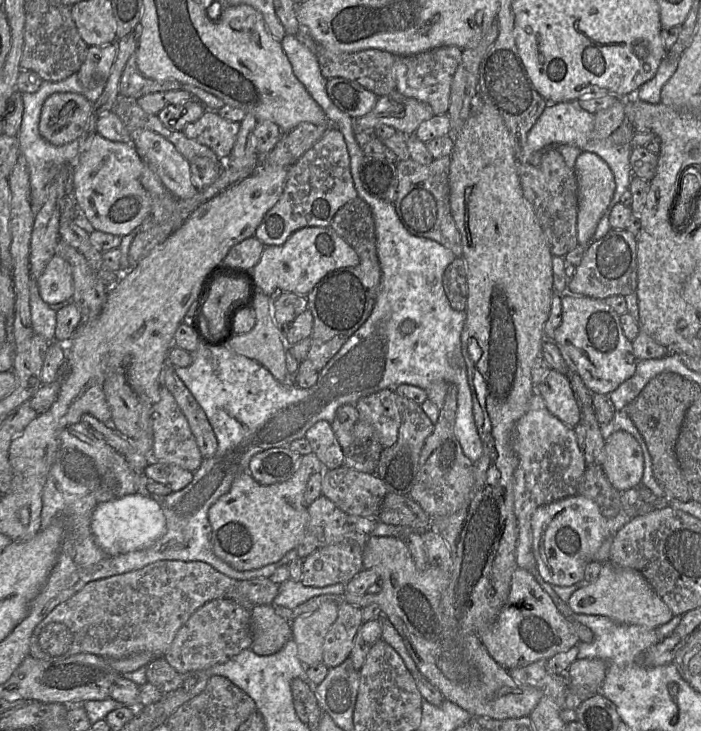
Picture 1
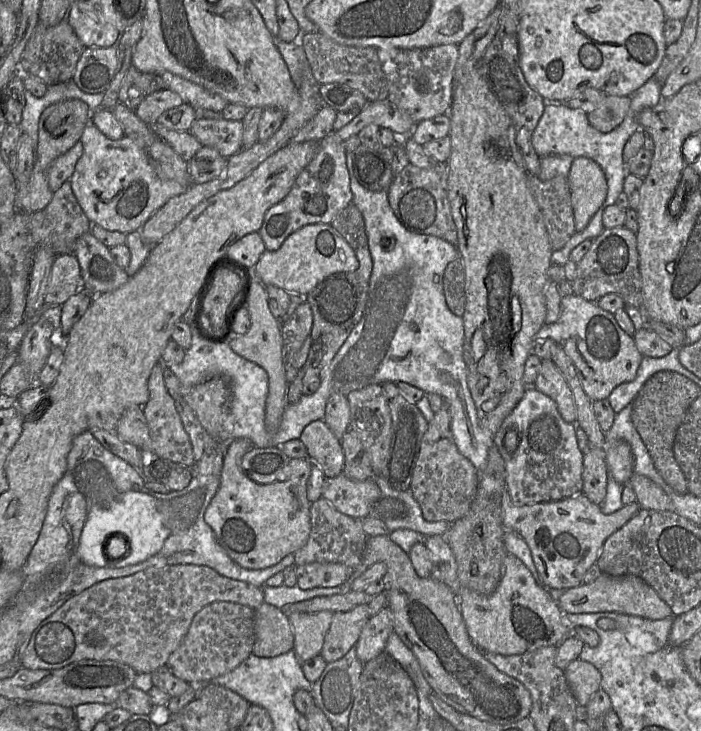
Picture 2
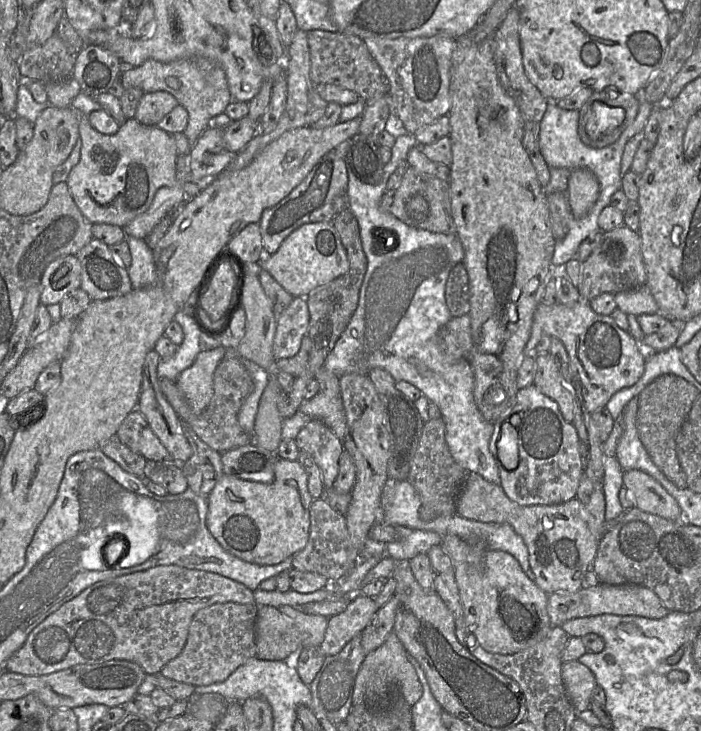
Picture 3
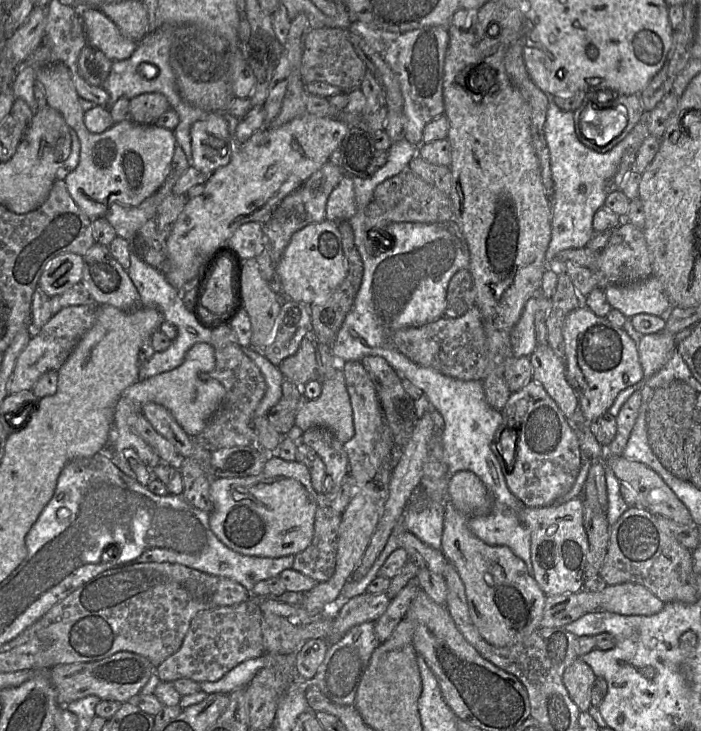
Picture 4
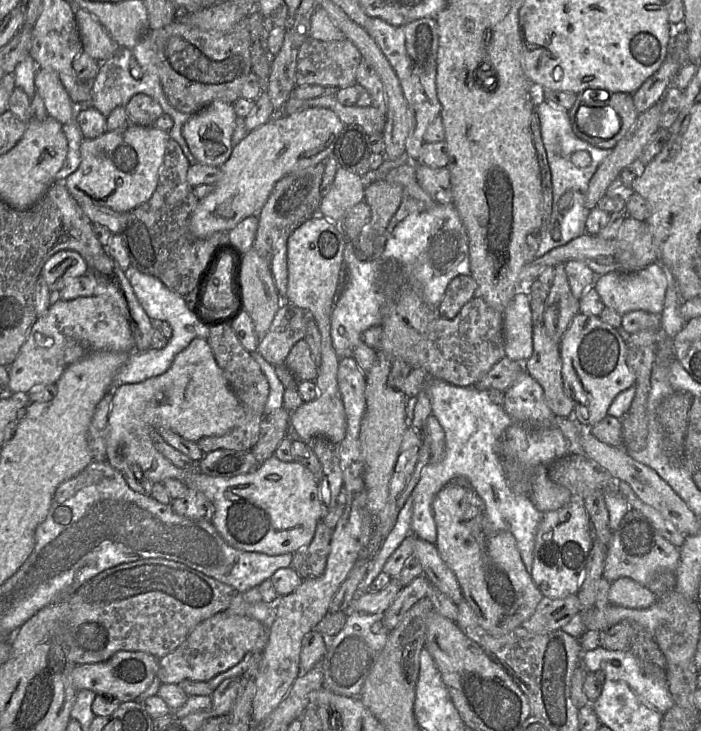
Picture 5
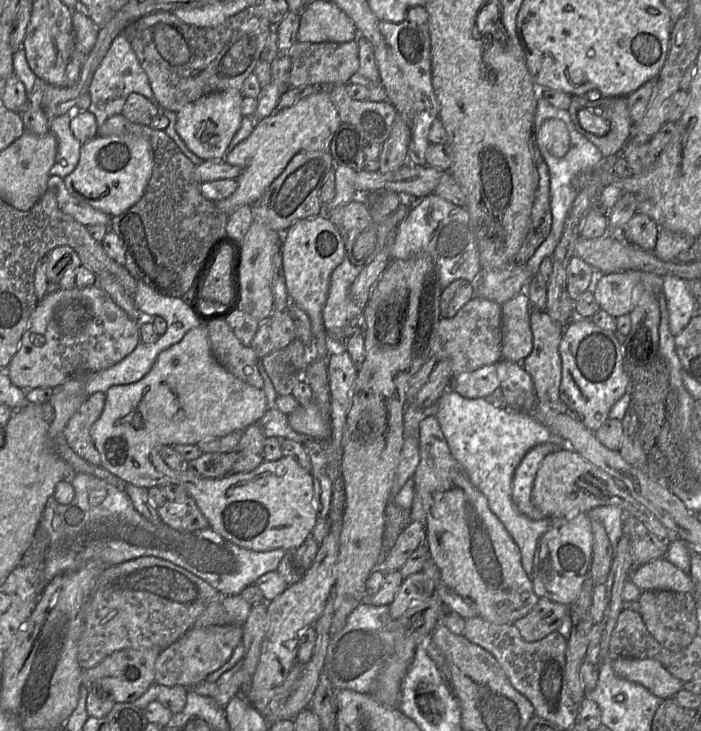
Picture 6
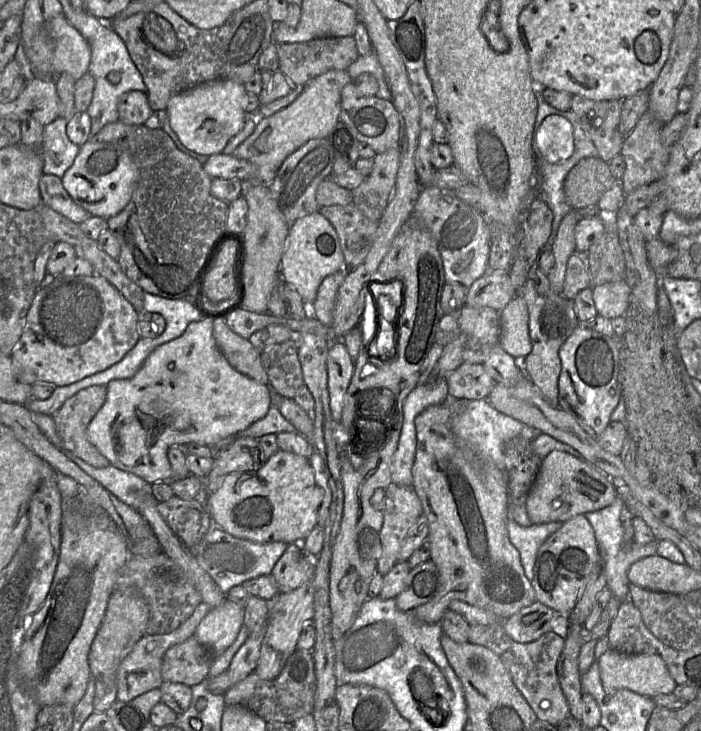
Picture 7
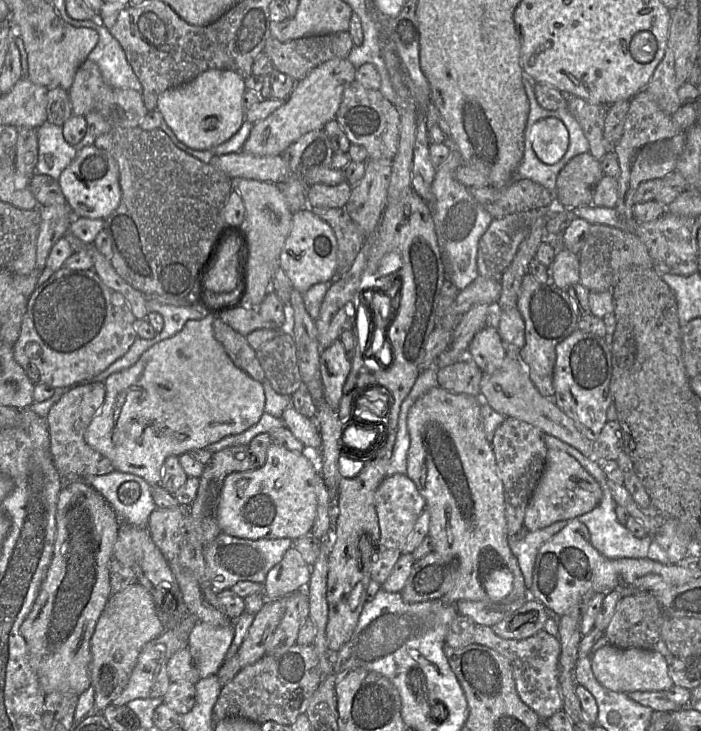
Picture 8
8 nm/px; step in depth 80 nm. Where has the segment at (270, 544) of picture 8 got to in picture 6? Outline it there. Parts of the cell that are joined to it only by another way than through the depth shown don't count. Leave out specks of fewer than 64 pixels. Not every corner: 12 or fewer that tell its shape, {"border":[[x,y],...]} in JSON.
{"border":[[84,473],[50,496],[46,583],[91,561],[154,556],[222,596],[289,552],[246,549],[211,527],[153,524],[126,491]]}

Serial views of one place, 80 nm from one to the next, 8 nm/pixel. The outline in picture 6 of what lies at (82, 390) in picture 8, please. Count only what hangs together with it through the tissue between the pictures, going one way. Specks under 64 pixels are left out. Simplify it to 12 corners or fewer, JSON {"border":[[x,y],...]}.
{"border":[[104,392],[88,395],[64,429],[69,447],[94,465],[101,457],[91,437]]}

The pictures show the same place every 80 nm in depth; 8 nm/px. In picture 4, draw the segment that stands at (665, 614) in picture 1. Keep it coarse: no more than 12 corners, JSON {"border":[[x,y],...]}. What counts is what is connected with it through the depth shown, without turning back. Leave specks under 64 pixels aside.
{"border":[[637,583],[546,597],[540,628],[593,612],[650,616],[664,604]]}

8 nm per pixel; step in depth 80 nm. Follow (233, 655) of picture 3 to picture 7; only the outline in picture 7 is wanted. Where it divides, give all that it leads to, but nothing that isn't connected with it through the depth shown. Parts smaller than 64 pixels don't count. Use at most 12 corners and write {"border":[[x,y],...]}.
{"border":[[193,636],[163,656],[164,682],[209,677],[213,657]]}

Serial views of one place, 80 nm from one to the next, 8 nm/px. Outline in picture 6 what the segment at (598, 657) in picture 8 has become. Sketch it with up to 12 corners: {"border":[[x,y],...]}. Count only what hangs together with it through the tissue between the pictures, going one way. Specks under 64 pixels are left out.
{"border":[[616,657],[618,677],[661,699],[684,683],[654,659]]}

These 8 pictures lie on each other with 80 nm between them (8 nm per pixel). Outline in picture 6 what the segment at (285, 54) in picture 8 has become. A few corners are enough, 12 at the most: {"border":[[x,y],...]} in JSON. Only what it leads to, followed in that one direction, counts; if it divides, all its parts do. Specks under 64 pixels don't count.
{"border":[[296,42],[290,87],[347,84],[359,46]]}

